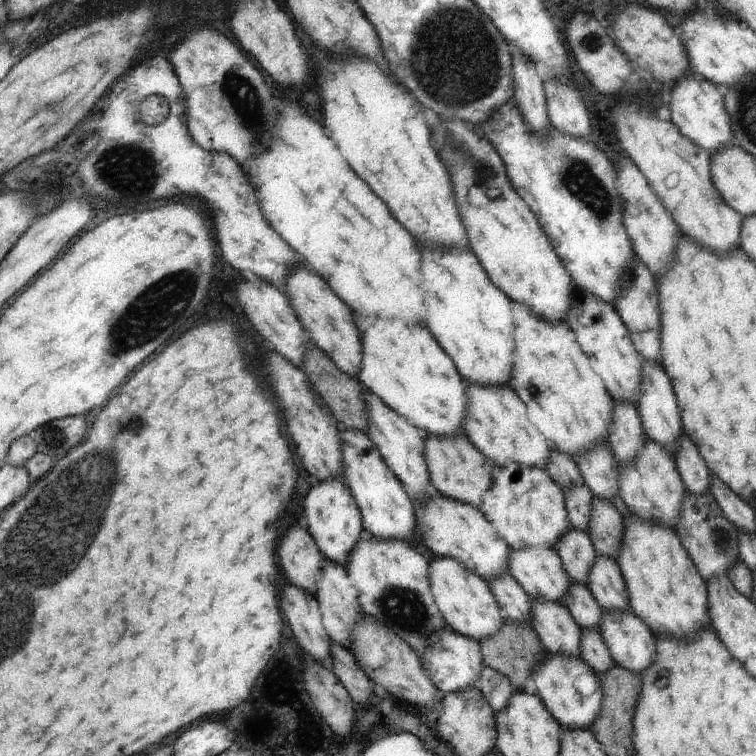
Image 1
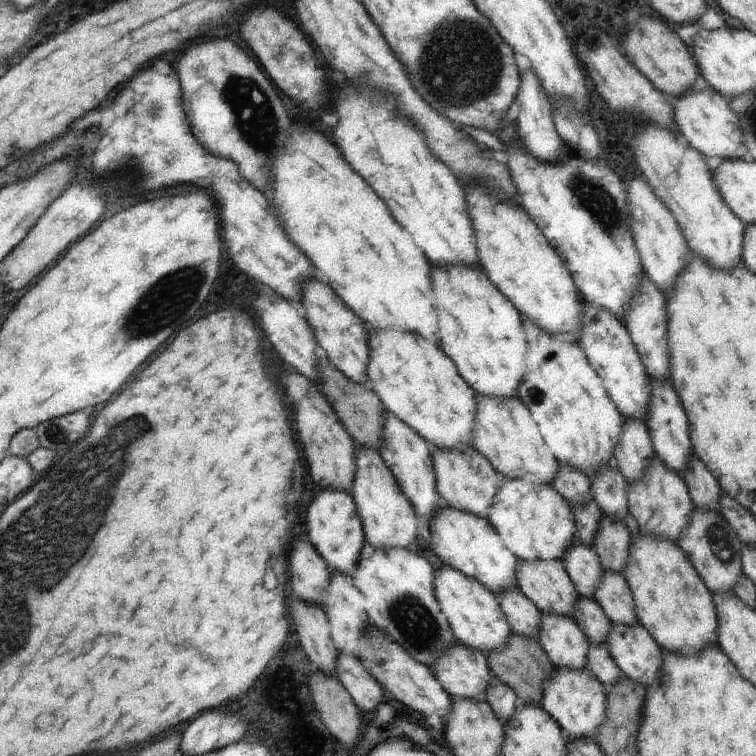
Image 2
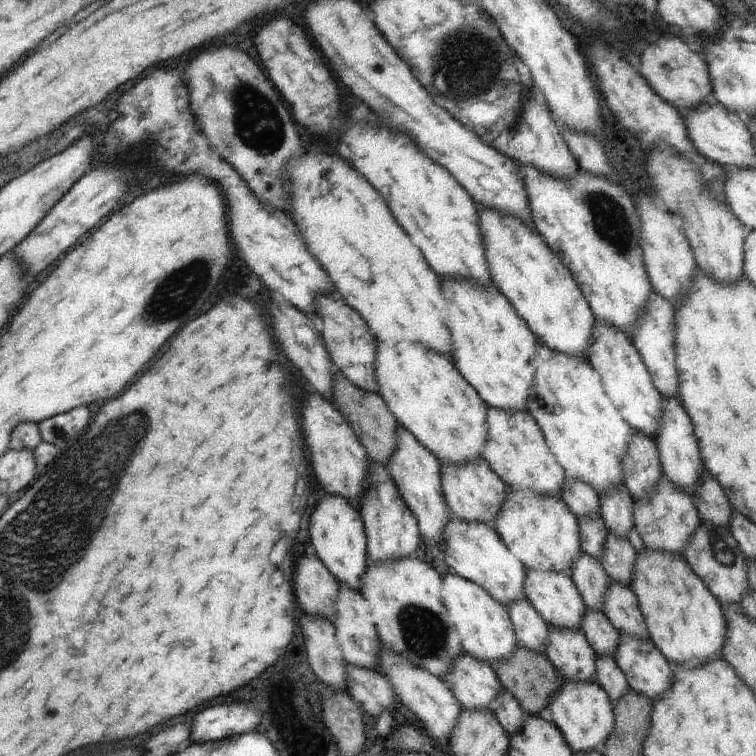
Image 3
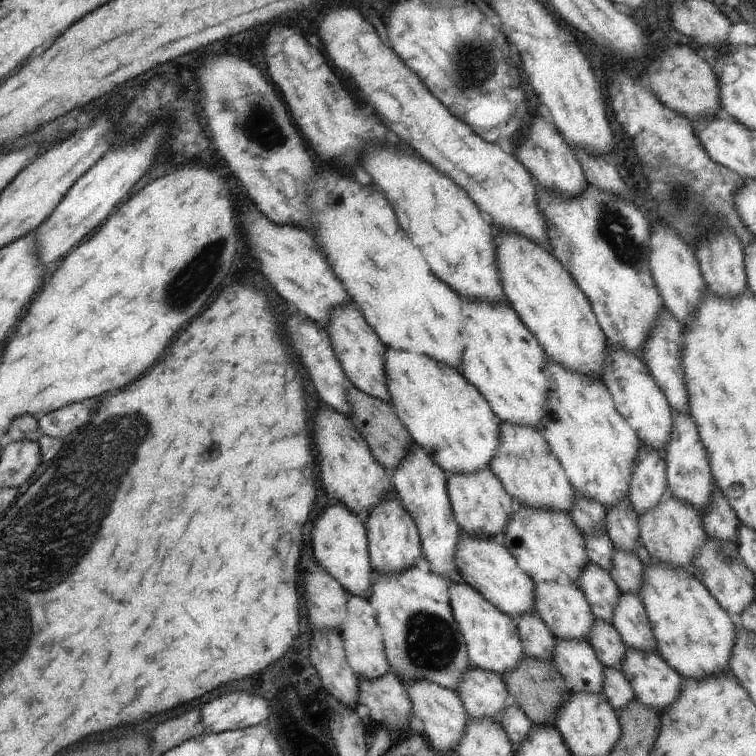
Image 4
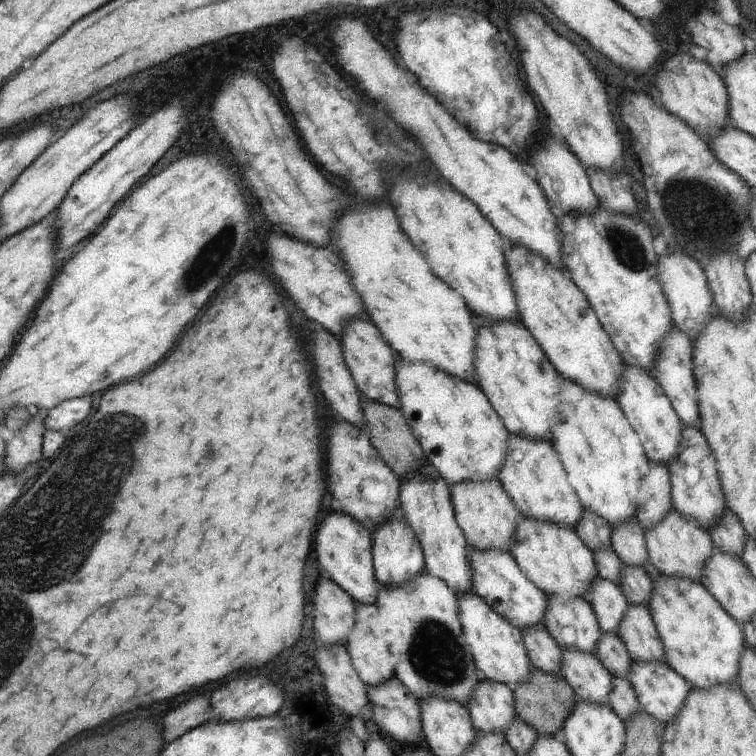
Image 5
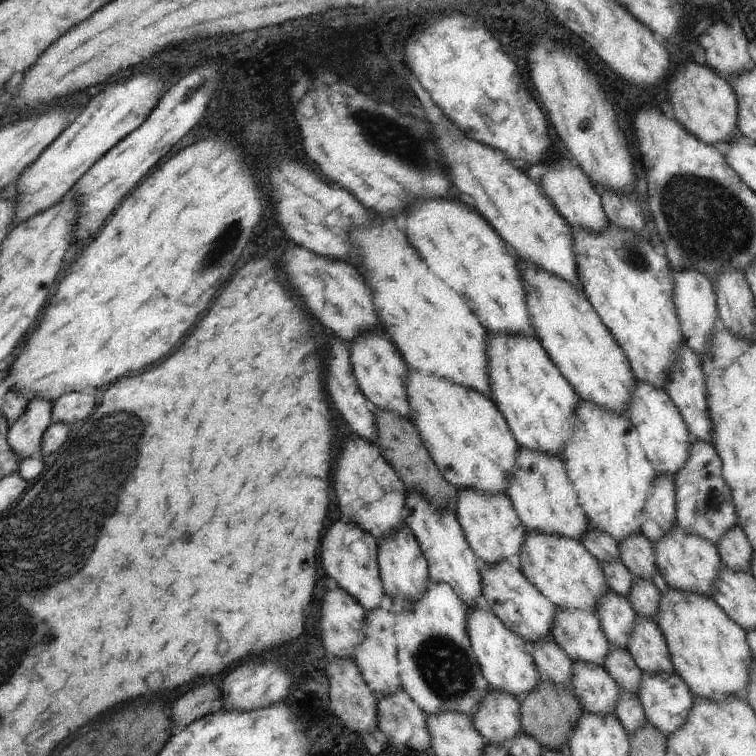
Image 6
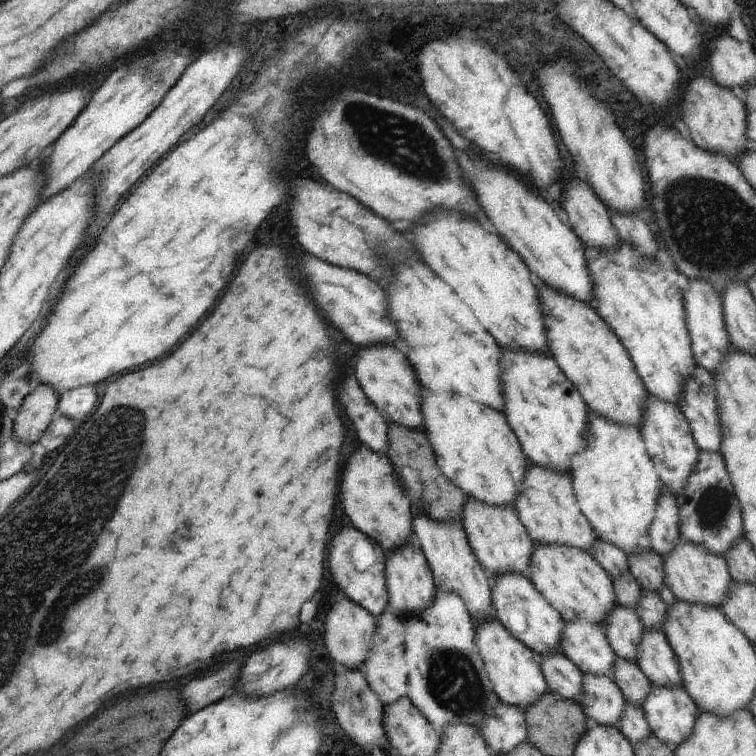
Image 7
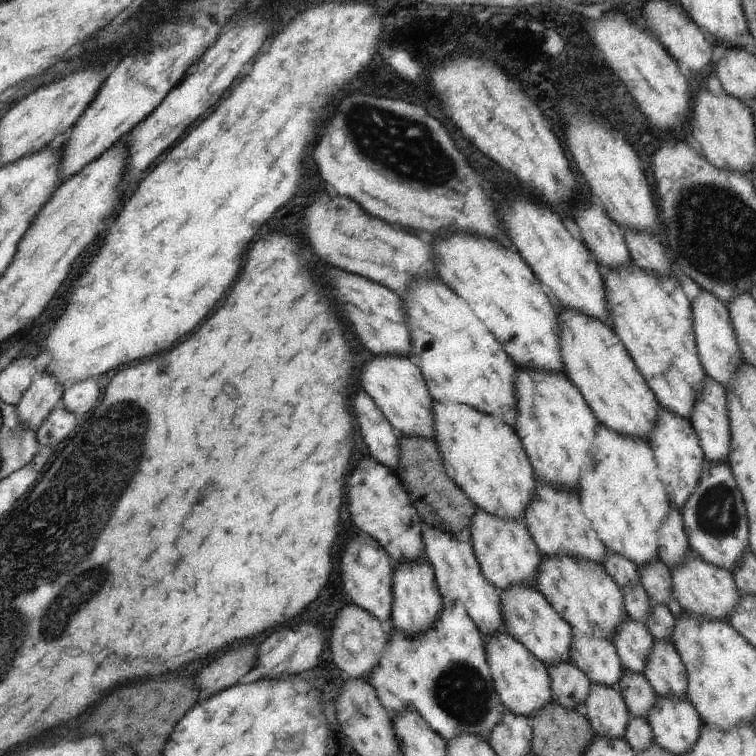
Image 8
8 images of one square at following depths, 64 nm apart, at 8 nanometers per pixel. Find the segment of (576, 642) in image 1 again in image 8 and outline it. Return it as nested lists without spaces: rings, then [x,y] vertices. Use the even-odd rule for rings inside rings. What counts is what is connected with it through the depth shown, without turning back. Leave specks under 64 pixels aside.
[[[592,683],[585,707],[585,717],[593,728],[593,734],[604,738],[624,737],[631,712],[616,688]]]

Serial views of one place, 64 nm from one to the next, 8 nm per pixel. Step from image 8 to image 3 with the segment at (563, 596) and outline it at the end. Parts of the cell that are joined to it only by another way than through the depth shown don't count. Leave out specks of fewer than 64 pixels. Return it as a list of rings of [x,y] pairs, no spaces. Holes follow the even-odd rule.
[[[509,490],[504,510],[498,516],[496,530],[505,540],[506,546],[521,560],[526,572],[564,572],[570,577],[570,568],[583,550],[580,546],[580,529],[576,516],[567,503],[552,494],[538,490]]]

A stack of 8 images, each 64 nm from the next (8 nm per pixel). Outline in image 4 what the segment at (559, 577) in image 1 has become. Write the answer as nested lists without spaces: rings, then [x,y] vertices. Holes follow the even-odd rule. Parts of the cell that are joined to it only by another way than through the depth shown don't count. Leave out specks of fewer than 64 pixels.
[[[546,582],[534,584],[537,592],[538,618],[544,622],[552,636],[561,640],[586,641],[589,644],[588,640],[596,619],[588,605],[586,596],[578,586]]]

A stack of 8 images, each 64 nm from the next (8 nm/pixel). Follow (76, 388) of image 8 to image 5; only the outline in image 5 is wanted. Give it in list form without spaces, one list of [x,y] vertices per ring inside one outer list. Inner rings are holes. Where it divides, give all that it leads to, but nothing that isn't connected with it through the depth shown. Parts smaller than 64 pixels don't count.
[[[90,396],[71,399],[62,402],[56,409],[47,412],[47,428],[54,431],[71,431],[74,426],[78,426],[78,422],[88,420],[88,416],[92,414],[92,404]]]

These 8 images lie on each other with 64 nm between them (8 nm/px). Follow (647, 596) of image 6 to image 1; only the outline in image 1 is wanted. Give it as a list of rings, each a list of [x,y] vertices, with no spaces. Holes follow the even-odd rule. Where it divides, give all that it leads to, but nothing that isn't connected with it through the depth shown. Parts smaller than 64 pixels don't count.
[[[592,496],[587,534],[596,554],[615,560],[618,546],[622,544],[622,517],[616,507],[598,496]]]

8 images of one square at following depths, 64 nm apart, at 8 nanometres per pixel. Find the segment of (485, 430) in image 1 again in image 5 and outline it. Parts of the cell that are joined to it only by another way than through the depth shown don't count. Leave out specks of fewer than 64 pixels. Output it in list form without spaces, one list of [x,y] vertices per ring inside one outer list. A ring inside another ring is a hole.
[[[513,434],[510,442],[509,461],[500,474],[500,481],[509,491],[521,514],[538,518],[540,522],[558,522],[560,526],[572,526],[574,529],[580,520],[583,506],[568,481],[568,472],[561,462],[560,455],[549,440],[522,438],[522,434]]]

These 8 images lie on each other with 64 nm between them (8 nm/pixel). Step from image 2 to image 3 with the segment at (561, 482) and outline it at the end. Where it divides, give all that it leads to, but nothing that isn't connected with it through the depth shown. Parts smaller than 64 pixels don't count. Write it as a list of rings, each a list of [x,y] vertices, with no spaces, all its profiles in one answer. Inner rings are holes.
[[[566,476],[560,498],[567,503],[577,520],[600,514],[600,500],[598,500],[596,492],[580,480]]]

